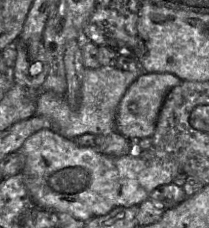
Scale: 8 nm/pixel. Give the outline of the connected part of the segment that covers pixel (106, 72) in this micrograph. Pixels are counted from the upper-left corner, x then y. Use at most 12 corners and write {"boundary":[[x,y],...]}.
{"boundary":[[85,68],[80,98],[40,91],[35,115],[68,139],[115,130],[120,100],[144,72]]}

